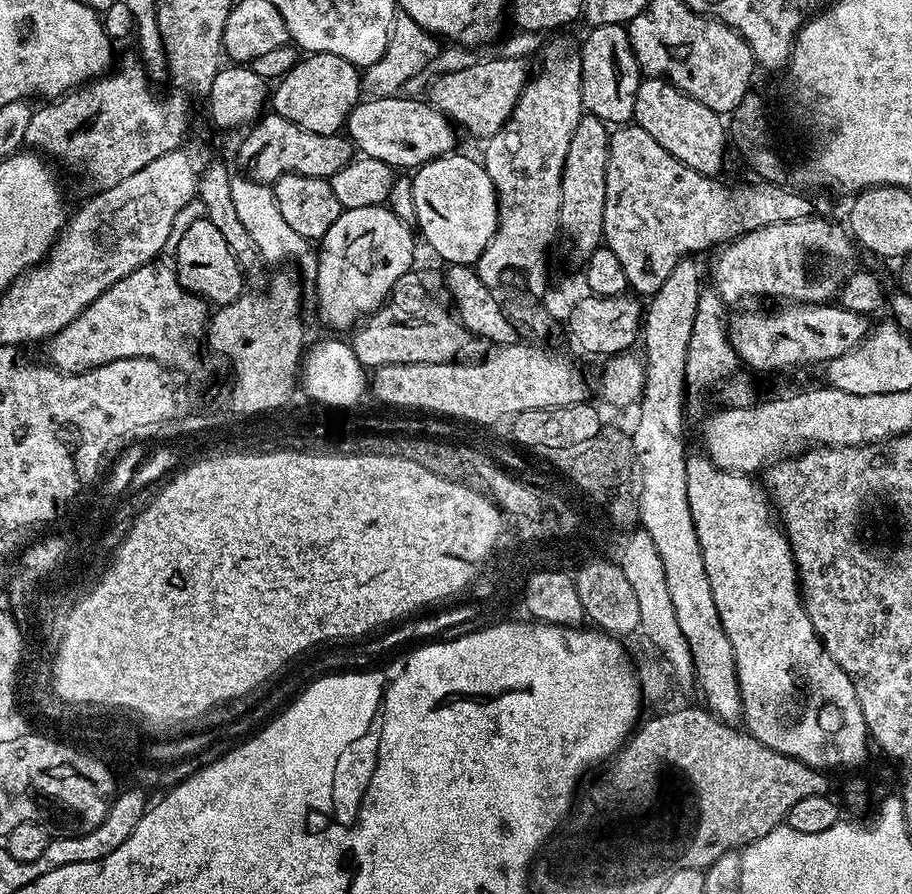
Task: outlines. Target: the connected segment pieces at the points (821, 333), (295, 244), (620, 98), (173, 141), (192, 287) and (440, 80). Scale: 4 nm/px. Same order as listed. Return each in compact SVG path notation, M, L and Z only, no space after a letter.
M792 302L777 308L780 308L777 312L740 312L728 320L728 336L732 339L737 357L760 372L780 372L783 368L800 368L803 364L827 365L828 361L855 348L870 331L870 324L864 321L867 320L865 313L846 310L836 302L823 304Z
M238 174L232 179L231 189L238 218L241 219L242 226L249 231L250 238L253 239L256 248L260 251L261 259L265 263L280 262L284 259L298 260L301 270L308 275L308 278L314 278L317 274L319 255L314 251L311 241L295 233L283 220L282 212L278 209L277 200L273 196L271 185Z
M598 24L591 29L592 33L585 38L584 44L579 45L580 49L580 65L582 66L582 102L584 103L585 113L589 116L597 116L599 120L603 120L605 124L609 126L624 126L629 123L634 117L634 102L638 102L638 86L642 79L642 73L640 71L640 63L636 61L636 54L632 49L632 43L628 37L628 30L625 25L622 24Z
M135 55L128 56L121 62L120 68L118 64L107 74L97 76L95 80L90 80L71 92L41 103L44 105L33 111L30 126L26 126L24 143L29 149L53 161L56 159L64 164L80 164L81 170L84 171L84 184L92 188L93 193L110 190L118 182L123 182L145 169L156 158L170 154L185 143L184 135L188 132L187 98L176 92L160 101L151 86L153 87L144 65Z
M206 218L196 220L187 227L186 234L179 240L174 267L182 287L196 296L204 297L205 301L212 306L223 306L234 302L246 288L244 269L234 258L230 246L226 246L226 238L222 238L214 222Z
M497 54L492 58L480 58L476 65L466 70L442 74L430 84L430 103L448 117L457 129L465 128L470 135L477 136L480 142L488 141L494 134L498 134L498 130L502 130L530 79L527 59L515 60Z

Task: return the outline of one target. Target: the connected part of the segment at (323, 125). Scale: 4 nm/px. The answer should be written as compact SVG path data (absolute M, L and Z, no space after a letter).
M313 52L297 59L296 65L275 81L270 92L270 108L275 115L314 130L314 134L336 134L347 125L348 115L361 96L362 76L356 65L338 58L338 54Z

